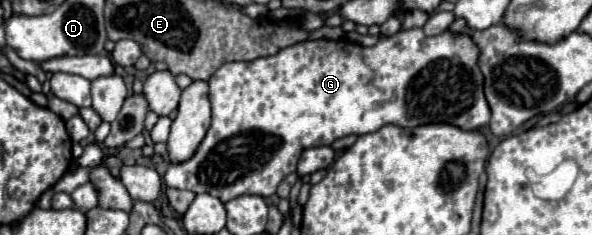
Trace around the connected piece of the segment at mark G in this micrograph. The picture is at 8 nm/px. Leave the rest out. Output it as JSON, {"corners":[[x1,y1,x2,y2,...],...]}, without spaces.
{"corners":[[407,29,407,31,399,31,391,37,383,37,379,39,379,43,375,47,363,47,357,45,349,39,337,39,337,41,329,41,329,39,317,39,317,41,303,41,303,43,295,43,291,47,281,49,275,55,269,57,259,57,253,61,233,61,233,63,225,63,217,69,217,73,209,79,209,99,211,99,211,109,213,109,213,121,211,127,205,135,205,139,201,141,201,145,197,147,197,151,193,153,191,159,183,161,183,163,171,163,163,181,167,187,175,187,175,189,189,189,193,193,209,193,217,199,221,199,223,203,241,197,241,195,259,195,259,197,271,197,279,183,297,169,297,161,301,157,301,153,305,149,311,147,319,147,319,145,331,145,335,139,341,139,345,135,365,135,365,133,373,133,377,129,381,129,383,125,399,125,399,127,417,127,417,125,425,125,425,123,451,123,457,125,461,129,481,129,489,123,491,111,489,105,485,101,483,95,483,75,477,67,477,55,479,49,475,47,475,43,461,35,453,35,451,31,443,31,435,37,425,35,423,29]]}

